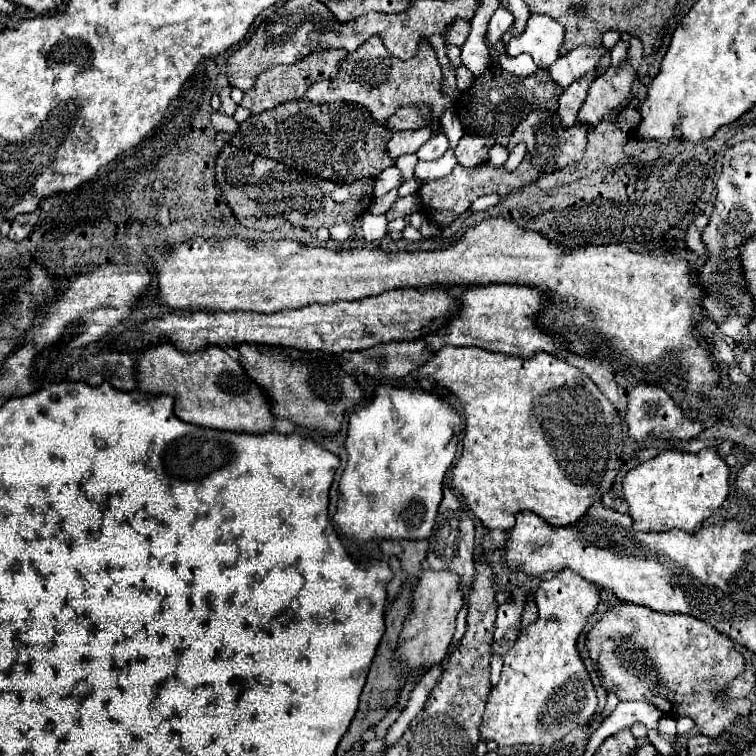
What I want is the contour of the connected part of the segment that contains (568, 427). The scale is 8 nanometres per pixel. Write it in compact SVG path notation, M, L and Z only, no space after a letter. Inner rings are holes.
M442 346L422 368L412 372L412 376L414 378L434 378L434 382L438 386L446 388L462 404L464 418L466 418L466 430L464 430L464 440L462 440L462 456L460 456L458 464L452 470L452 486L464 496L468 508L474 512L476 518L482 520L482 524L486 528L510 530L514 526L514 514L522 512L522 510L536 512L538 516L542 516L552 526L572 524L580 516L586 514L586 510L596 502L596 496L600 500L602 494L606 494L610 490L610 486L614 484L616 474L620 472L620 464L622 464L620 462L620 456L622 456L622 418L618 416L614 406L610 408L610 400L596 388L596 384L590 380L590 376L586 376L576 366L572 366L572 364L552 356L552 354L540 352L540 354L534 354L532 358L520 358L520 356L490 352L490 350L476 348L476 346L466 346L466 348Z

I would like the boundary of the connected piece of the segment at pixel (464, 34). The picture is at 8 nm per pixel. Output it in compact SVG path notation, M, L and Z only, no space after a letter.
M458 18L458 20L454 20L454 22L446 28L444 42L446 42L446 46L458 46L458 48L460 48L460 46L464 44L464 40L468 38L468 34L470 34L470 22Z

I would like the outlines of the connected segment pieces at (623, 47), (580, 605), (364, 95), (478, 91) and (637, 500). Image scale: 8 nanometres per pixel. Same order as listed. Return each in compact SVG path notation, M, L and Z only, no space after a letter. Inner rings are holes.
M618 42L614 48L612 48L612 66L620 66L624 60L626 60L626 54L628 54L628 44L624 44L624 42Z
M562 570L554 578L540 582L534 594L534 602L538 606L538 620L524 626L520 630L516 644L506 652L500 682L498 686L492 688L488 696L486 714L480 726L480 738L484 742L494 740L500 748L518 746L518 744L534 744L534 746L544 746L544 748L554 746L574 728L586 726L596 714L596 690L578 656L576 640L586 624L586 618L596 610L600 602L598 586L580 578L572 570Z
M380 36L368 38L356 52L352 52L344 64L340 66L340 72L334 80L314 82L308 88L306 98L316 104L332 104L332 102L354 102L364 106L376 124L390 126L392 130L414 130L426 126L424 122L424 110L416 108L404 108L404 106L428 106L428 126L434 126L440 116L448 108L448 100L442 92L444 74L438 64L436 50L430 42L420 42L416 54L410 60L398 60L392 54L388 54L384 42ZM404 108L404 110L398 110ZM392 118L392 122L388 122Z
M488 64L488 70L480 74L468 92L462 92L454 102L454 112L464 126L466 134L480 134L506 146L510 134L524 116L534 110L556 112L556 102L564 90L550 78L548 70L540 70L536 76L520 78L504 72L498 64Z
M704 448L698 454L682 452L682 450L666 450L656 454L652 460L646 460L632 468L624 478L624 500L628 502L628 516L632 518L634 532L666 532L672 528L694 532L702 526L702 522L718 508L728 496L728 476L730 468L718 456L716 448Z

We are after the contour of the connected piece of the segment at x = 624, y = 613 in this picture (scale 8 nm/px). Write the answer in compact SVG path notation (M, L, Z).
M618 602L612 604L592 626L586 636L586 648L590 660L598 664L598 674L602 678L602 688L606 692L614 692L620 702L638 700L654 704L662 712L662 704L666 704L666 716L680 718L690 716L698 730L710 738L724 734L730 726L734 726L740 718L750 720L750 700L728 700L724 690L728 684L744 672L744 656L734 648L734 642L724 634L712 630L712 626L700 622L698 618L684 616L684 614L660 614L648 610L644 606L632 602Z

